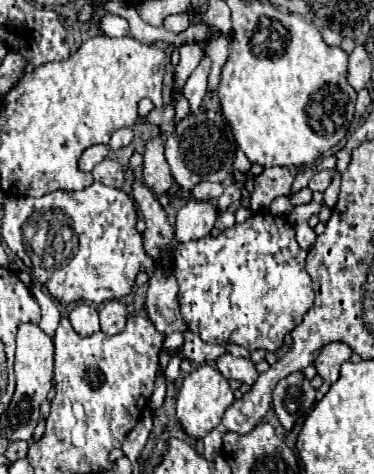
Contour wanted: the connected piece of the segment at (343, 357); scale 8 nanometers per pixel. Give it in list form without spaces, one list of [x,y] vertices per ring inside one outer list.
[[[328,343],[318,359],[314,361],[314,367],[318,371],[318,375],[324,379],[324,383],[332,385],[336,383],[336,379],[340,377],[340,367],[342,363],[346,363],[352,355],[352,349],[346,343]]]

